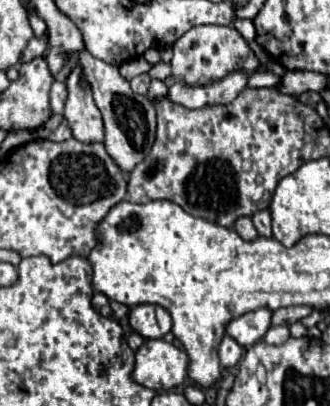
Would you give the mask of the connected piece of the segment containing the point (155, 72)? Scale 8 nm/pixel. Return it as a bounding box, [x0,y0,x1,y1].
[149,62,173,80]

